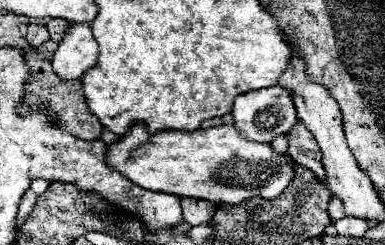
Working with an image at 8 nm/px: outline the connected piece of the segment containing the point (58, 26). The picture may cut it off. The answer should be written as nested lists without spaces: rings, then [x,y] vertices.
[[[50,19],[46,27],[48,27],[48,33],[50,33],[50,39],[60,43],[60,39],[62,39],[64,31],[70,27],[70,23],[66,19]]]

